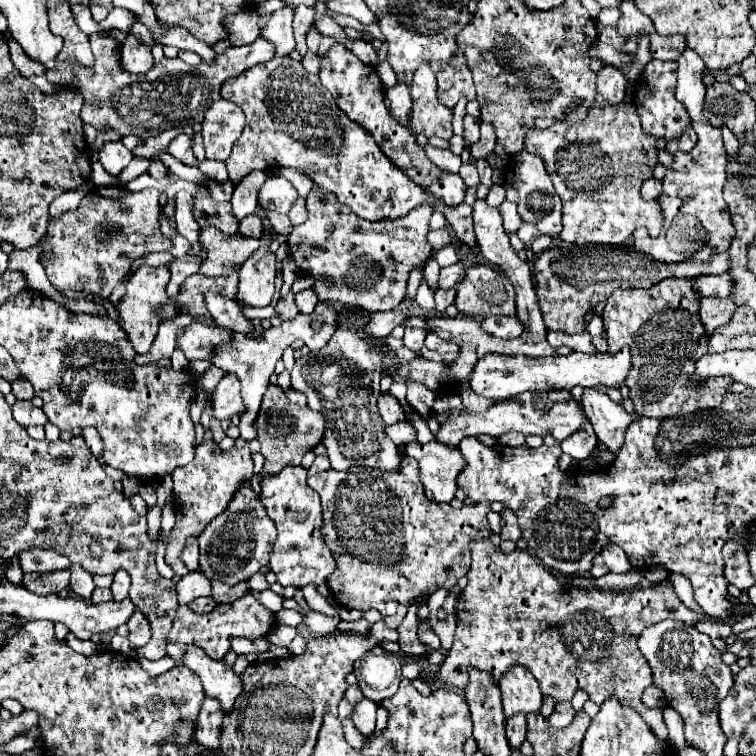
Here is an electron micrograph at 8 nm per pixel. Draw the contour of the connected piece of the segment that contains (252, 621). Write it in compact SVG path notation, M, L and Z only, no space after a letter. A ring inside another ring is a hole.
M245 595L233 603L217 605L211 613L199 615L193 613L189 607L179 607L173 627L167 635L167 657L173 657L177 665L183 663L185 651L189 645L201 647L211 659L223 659L231 651L231 639L245 637L245 639L259 639L265 637L271 631L271 625L275 621L275 615L265 609L253 595Z

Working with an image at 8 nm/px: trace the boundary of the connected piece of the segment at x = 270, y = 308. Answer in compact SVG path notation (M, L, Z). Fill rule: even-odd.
M279 291L274 293L274 298L272 302L263 308L253 308L253 307L241 307L243 315L249 317L250 319L270 319L275 312L275 306L279 301L281 294Z

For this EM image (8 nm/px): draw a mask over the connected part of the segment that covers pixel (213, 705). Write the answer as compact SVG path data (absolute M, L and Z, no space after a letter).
M205 697L205 703L201 705L201 715L197 719L195 743L203 745L205 749L219 751L219 737L221 737L223 717L225 715L221 711L221 705L215 699Z

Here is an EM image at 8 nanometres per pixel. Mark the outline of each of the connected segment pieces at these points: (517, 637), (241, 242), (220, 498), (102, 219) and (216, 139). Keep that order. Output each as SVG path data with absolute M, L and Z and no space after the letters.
M491 539L473 541L471 543L471 569L467 573L469 583L461 591L457 599L457 631L455 643L439 669L427 679L427 683L441 683L443 687L453 687L457 691L465 691L469 685L467 667L489 671L491 681L499 685L505 671L511 667L525 667L537 679L543 695L553 697L555 701L571 701L575 691L587 691L589 699L601 705L607 697L617 695L621 705L633 707L641 713L644 721L659 739L668 739L668 729L664 722L662 710L651 711L641 703L643 691L653 685L653 673L647 659L641 655L637 647L637 637L651 625L663 619L681 620L689 624L688 617L693 611L681 603L677 593L673 591L671 581L663 581L655 587L641 587L631 591L611 591L611 589L565 589L553 573L527 549L503 553L499 545L493 545Z
M215 227L201 229L199 231L199 241L207 247L209 255L203 261L199 273L207 277L221 277L221 275L231 275L239 273L241 265L253 251L259 247L259 239L249 239L241 235L223 235Z
M211 439L211 441L203 441L197 451L195 451L195 459L193 463L189 463L185 467L179 467L177 471L173 471L173 493L175 493L175 515L177 515L177 523L169 535L169 547L165 553L165 561L173 567L177 567L179 563L179 555L181 549L185 545L185 539L191 535L201 535L201 531L205 529L205 525L209 523L209 519L213 519L213 515L219 515L225 507L227 501L233 497L233 491L241 485L243 479L251 479L253 477L253 459L251 459L251 451L245 445L245 449L230 448L227 451L219 449L219 445Z
M137 191L129 193L121 199L105 199L97 195L85 195L81 205L75 211L67 211L61 219L55 219L47 229L45 251L41 255L41 263L51 285L57 291L89 291L99 297L109 297L115 285L125 277L131 263L137 257L143 257L155 249L165 247L163 233L161 233L161 205L159 205L159 191Z
M225 99L215 101L203 119L201 131L207 159L225 161L231 153L233 143L239 139L243 127L245 115L235 103L229 103Z

